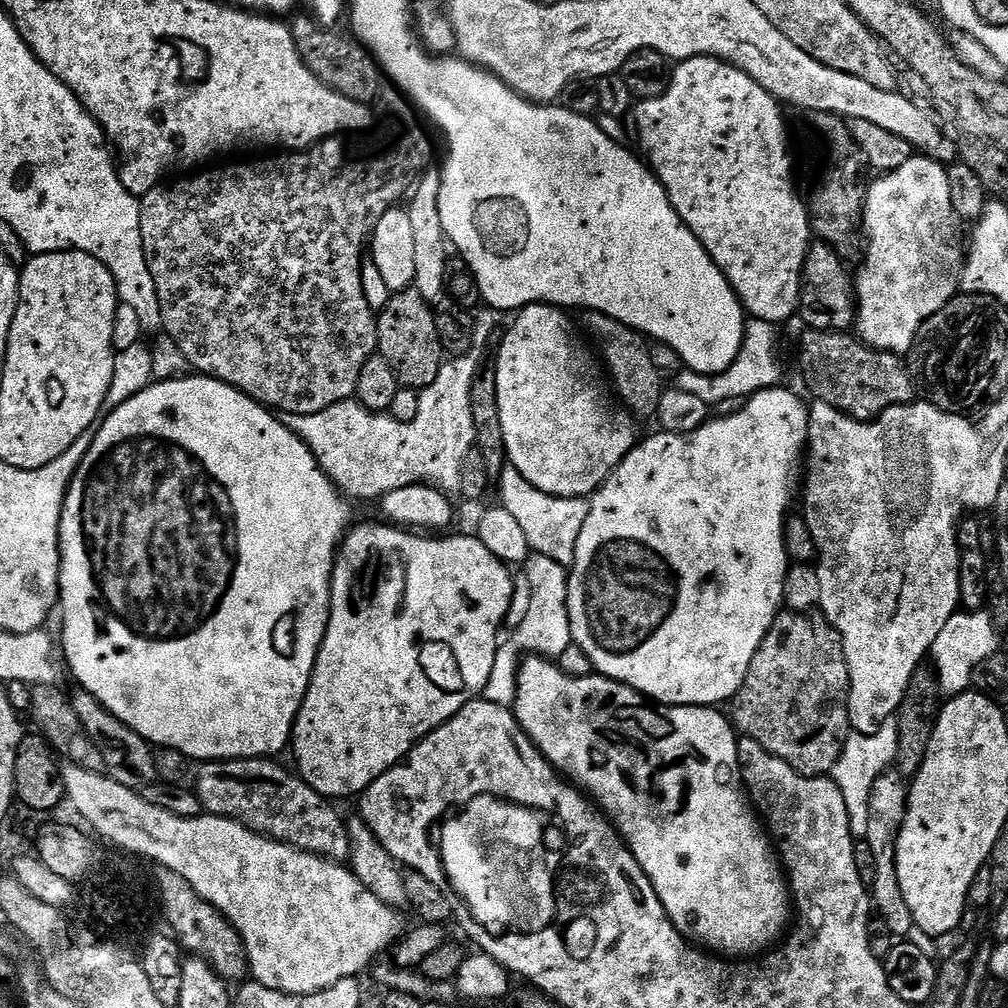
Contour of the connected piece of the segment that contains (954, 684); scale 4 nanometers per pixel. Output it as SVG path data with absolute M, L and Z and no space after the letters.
M958 610L942 626L942 634L934 642L930 653L931 663L934 665L937 680L940 681L940 690L945 697L959 696L961 692L969 691L973 687L976 668L986 662L986 658L997 655L1001 633L996 627L991 611L981 610L969 612Z

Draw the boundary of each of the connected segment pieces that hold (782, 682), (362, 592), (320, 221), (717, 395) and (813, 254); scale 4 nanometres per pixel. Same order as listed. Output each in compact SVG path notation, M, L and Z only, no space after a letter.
M784 610L770 626L742 686L730 701L730 719L741 737L758 742L798 774L828 776L852 732L848 713L851 688L838 630L819 615Z
M379 522L380 524L360 524L357 523L345 535L336 557L336 567L332 569L332 612L328 616L328 629L324 635L324 643L320 645L320 653L316 655L316 665L312 671L312 681L304 695L304 701L300 707L300 713L296 715L296 724L292 727L292 738L290 741L291 751L296 751L296 764L298 775L301 780L308 783L309 786L315 790L319 796L325 798L332 798L331 796L352 796L352 798L359 797L360 793L364 792L377 780L382 774L386 774L386 770L390 770L396 764L407 756L408 752L412 749L419 740L424 740L428 735L433 732L438 726L442 726L450 718L454 718L454 714L458 714L458 710L462 710L462 706L466 706L471 700L477 699L483 693L486 682L490 678L490 670L494 670L494 658L496 657L496 649L500 636L500 624L505 623L508 611L512 605L512 590L514 587L514 576L511 576L509 565L504 561L498 559L494 554L486 548L480 539L475 535L472 536L448 536L452 534L444 534L441 540L435 540L435 535L432 534L417 534L412 530L405 530L400 526L393 526L388 522Z
M392 128L392 129L390 129L390 130L389 130L389 132L376 132L376 133L375 133L375 132L376 132L376 131L373 131L373 132L372 132L372 133L371 133L371 134L356 134L356 135L353 135L353 136L352 136L352 137L351 137L351 138L329 138L329 139L327 139L327 140L322 140L322 141L320 141L320 143L318 143L318 144L313 144L313 145L311 145L311 147L309 147L309 148L308 148L308 149L307 149L307 150L292 150L292 151L289 151L289 152L288 152L288 153L287 153L287 154L276 154L276 155L280 155L280 156L268 156L268 157L266 157L266 158L265 158L265 160L252 160L252 161L250 161L250 162L249 162L249 164L228 164L228 165L226 165L226 166L225 166L225 168L216 168L216 169L214 169L214 170L213 170L213 172L204 172L204 171L208 171L208 170L200 170L200 171L197 171L197 172L196 172L196 173L195 173L195 174L188 174L188 175L185 175L185 176L188 176L188 177L186 177L186 178L185 178L185 180L176 180L176 181L174 181L174 182L173 182L173 184L168 184L168 183L169 183L169 182L161 182L161 183L159 183L159 184L157 184L157 185L156 185L156 187L154 187L154 188L152 188L152 189L151 189L151 190L149 190L149 191L148 191L148 192L147 192L147 194L145 194L145 195L144 195L144 196L143 196L143 197L142 197L142 199L141 199L141 200L140 200L140 201L139 201L139 204L138 204L138 223L139 223L139 226L140 226L140 229L141 229L141 230L142 230L142 242L143 242L143 243L144 243L144 257L145 257L145 258L146 258L146 266L150 266L150 278L154 278L154 286L155 286L155 287L156 287L156 293L157 293L157 294L158 294L158 302L159 302L159 303L160 303L160 305L161 305L161 306L162 306L162 322L163 322L163 323L164 323L164 327L163 327L163 331L164 331L164 332L165 332L165 333L166 333L166 334L167 334L167 335L168 335L168 337L170 337L170 339L171 339L171 340L173 340L173 341L174 341L174 342L175 342L175 343L176 343L176 345L177 345L177 346L178 346L178 350L182 350L182 354L186 354L186 358L187 358L187 359L188 359L188 362L189 362L189 365L191 365L191 367L192 367L192 368L193 368L193 369L195 369L195 371L196 371L196 372L197 372L197 373L200 373L200 374L203 374L203 375L205 375L205 376L213 376L213 378L214 378L214 379L216 379L216 380L221 380L221 381L222 381L222 382L226 382L226 383L227 383L227 384L229 384L229 385L230 385L230 386L234 386L234 387L235 387L235 388L236 388L236 389L238 389L238 390L239 390L239 392L245 392L245 393L246 393L246 395L248 395L248 396L249 396L249 398L250 398L250 399L251 399L251 400L257 400L257 402L259 402L259 404L262 404L262 405L264 405L264 407L265 407L265 408L267 408L267 409L269 409L269 410L275 410L275 411L276 411L276 412L277 412L277 413L281 413L281 412L289 412L289 413L290 413L290 414L318 414L318 410L326 410L326 406L334 406L334 402L342 402L342 401L343 401L343 400L350 400L350 399L353 399L353 397L355 397L355 395L356 395L356 387L357 387L357 386L358 386L358 374L362 374L362 366L366 366L366 362L367 362L367 361L368 361L368 359L370 359L370 357L372 357L372 356L373 356L373 354L374 354L374 353L375 353L375 352L376 352L376 351L377 351L377 348L378 348L378 345L377 345L377 342L376 342L376 318L377 318L377 313L376 313L376 312L375 312L375 311L374 311L374 308L373 308L373 312L372 312L372 304L371 304L371 302L370 302L370 301L368 301L368 296L367 296L367 294L366 294L366 293L364 293L364 264L365 264L365 268L366 268L366 245L367 245L367 244L368 244L368 243L369 243L369 241L371 241L371 239L372 239L372 231L373 231L373 230L374 230L374 229L376 229L376 227L377 227L377 226L378 226L378 222L379 222L379 221L380 221L380 219L381 219L381 218L382 218L382 214L386 214L386 213L387 213L387 212L389 212L389 211L390 211L390 210L391 210L391 208L394 208L394 207L397 207L397 205L399 205L399 204L400 204L400 203L401 203L401 201L400 201L400 199L402 199L402 198L403 198L403 196L404 196L404 191L406 191L406 190L407 190L407 188L408 188L408 183L410 183L410 182L411 182L411 180L412 180L412 175L414 175L414 174L415 174L415 172L416 172L416 168L420 168L420 167L422 167L422 166L423 166L423 164L424 164L424 136L423 136L423 134L422 134L422 133L420 133L420 132L407 132L407 130L406 130L406 129L404 129L404 128Z
M749 319L744 325L744 341L740 347L738 358L725 372L717 376L704 376L701 372L684 370L675 377L675 387L686 390L686 394L695 394L710 406L724 404L727 400L743 402L748 397L758 394L767 388L775 388L780 380L780 352L776 349L777 325L765 320Z
M812 242L804 259L804 269L800 275L799 319L808 323L813 332L848 332L856 319L856 297L854 280L844 269L835 247L827 242Z

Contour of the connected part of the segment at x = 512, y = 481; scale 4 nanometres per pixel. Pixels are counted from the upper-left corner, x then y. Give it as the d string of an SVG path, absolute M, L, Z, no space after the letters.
M508 466L498 478L500 484L499 503L514 518L518 518L520 525L526 530L533 553L554 558L554 562L571 566L576 560L576 547L578 546L578 534L582 534L582 526L586 522L589 501L585 497L558 498L538 490L517 468Z

